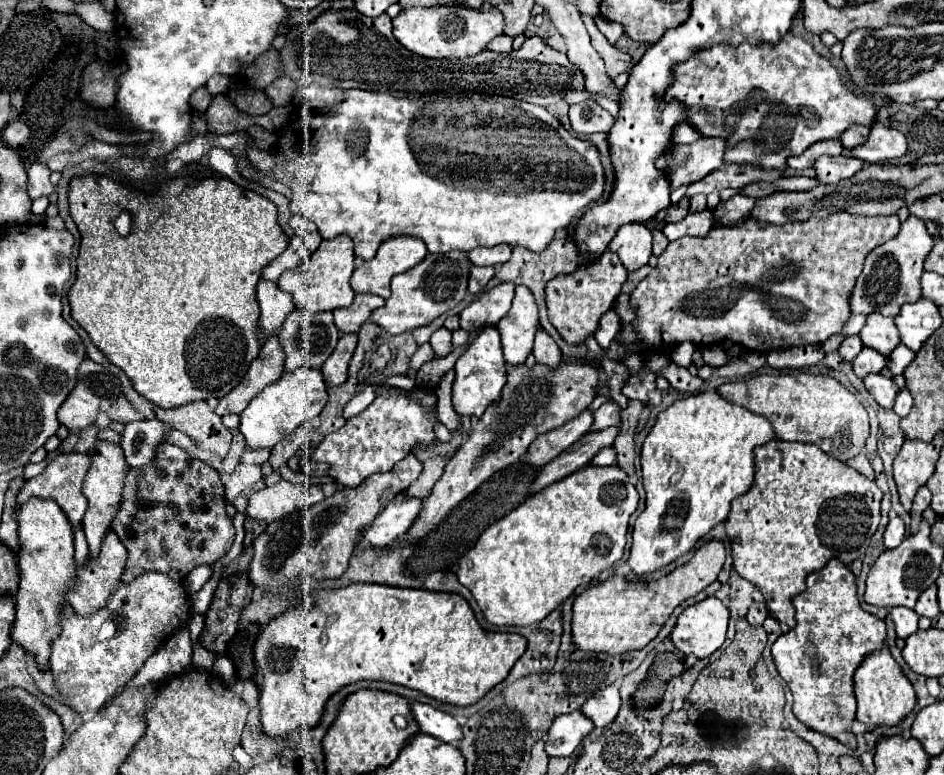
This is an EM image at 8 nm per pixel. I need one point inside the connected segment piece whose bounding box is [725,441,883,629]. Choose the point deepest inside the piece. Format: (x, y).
(804, 507)

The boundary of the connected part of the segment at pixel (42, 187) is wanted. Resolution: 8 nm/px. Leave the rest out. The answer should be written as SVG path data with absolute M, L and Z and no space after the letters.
M33 163L27 171L29 175L29 181L27 181L27 193L29 193L29 199L39 199L39 197L49 197L53 193L53 185L49 181L49 175L51 171L41 165L41 163Z

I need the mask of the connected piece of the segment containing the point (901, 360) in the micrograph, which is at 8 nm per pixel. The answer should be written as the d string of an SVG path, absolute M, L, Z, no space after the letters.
M899 345L891 355L889 355L889 369L893 375L903 375L903 371L909 367L909 363L915 359L915 353L903 345Z

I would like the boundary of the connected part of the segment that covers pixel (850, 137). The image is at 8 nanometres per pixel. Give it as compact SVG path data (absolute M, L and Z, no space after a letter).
M855 125L855 127L849 127L849 129L843 133L843 137L841 137L843 147L845 147L847 151L851 151L851 149L863 145L863 143L867 141L869 131L871 131L871 129L869 129L867 125Z

